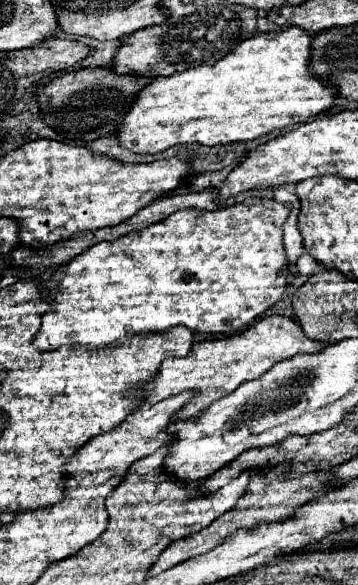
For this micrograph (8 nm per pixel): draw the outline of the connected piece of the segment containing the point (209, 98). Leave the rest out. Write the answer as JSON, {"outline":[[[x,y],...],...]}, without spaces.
{"outline":[[[299,27],[269,31],[255,37],[245,39],[235,47],[235,51],[227,53],[215,65],[199,65],[187,69],[183,73],[173,73],[171,77],[155,77],[153,83],[143,87],[127,115],[117,123],[117,139],[119,145],[145,155],[145,153],[163,153],[173,145],[227,145],[239,141],[253,141],[265,133],[275,129],[295,129],[311,117],[317,117],[321,111],[331,109],[335,101],[335,91],[331,87],[319,83],[307,71],[307,59],[311,59],[311,35]]]}

